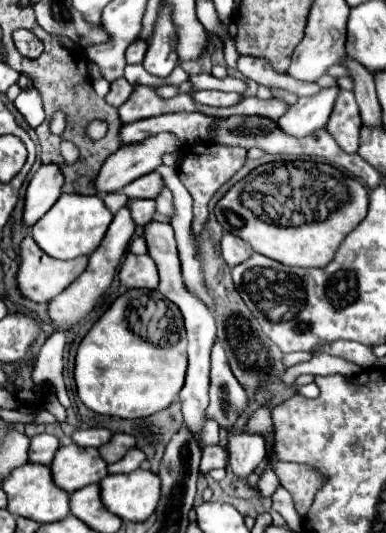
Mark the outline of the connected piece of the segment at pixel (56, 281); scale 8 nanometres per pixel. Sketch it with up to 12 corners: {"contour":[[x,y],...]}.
{"contour":[[31,236],[19,252],[17,288],[47,302],[87,268],[87,256],[55,260]]}

